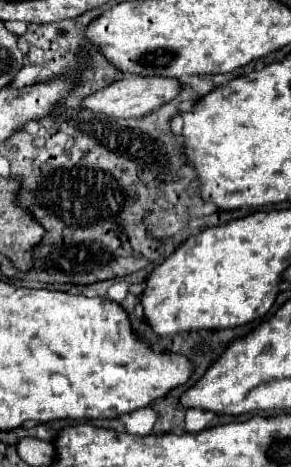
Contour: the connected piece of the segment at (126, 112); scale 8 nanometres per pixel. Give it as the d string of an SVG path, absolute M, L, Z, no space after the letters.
M127 74L127 76L121 76L119 80L115 80L113 84L89 94L81 102L81 108L91 110L91 112L99 112L105 116L113 116L113 118L141 118L141 116L157 110L161 104L169 102L171 98L175 98L179 94L179 90L181 90L181 86L175 78Z

